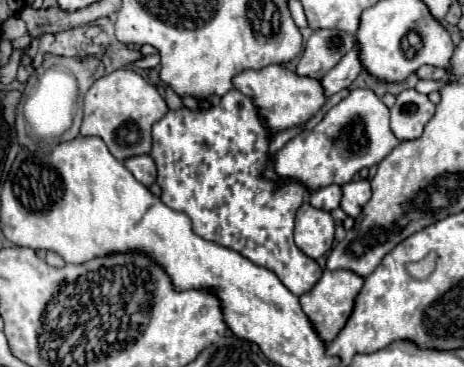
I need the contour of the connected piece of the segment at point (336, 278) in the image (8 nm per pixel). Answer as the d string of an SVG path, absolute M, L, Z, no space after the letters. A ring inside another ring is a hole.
M325 269L321 279L313 285L313 289L299 297L305 315L309 317L309 321L313 323L317 335L321 337L321 341L325 345L329 345L337 337L337 333L343 329L347 317L351 315L353 301L355 301L361 287L363 287L363 279L359 275L355 275L351 271L345 271L345 269L339 269L339 271Z

